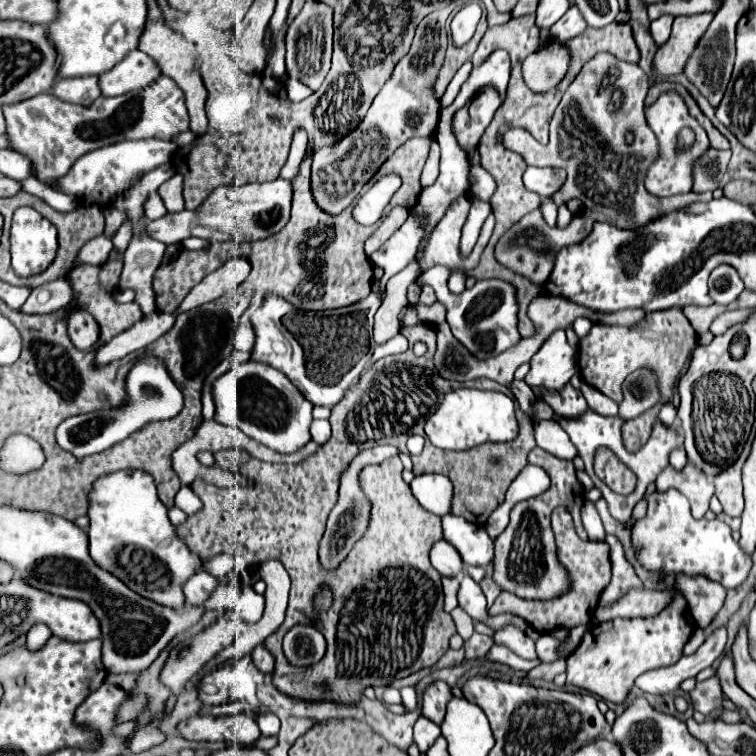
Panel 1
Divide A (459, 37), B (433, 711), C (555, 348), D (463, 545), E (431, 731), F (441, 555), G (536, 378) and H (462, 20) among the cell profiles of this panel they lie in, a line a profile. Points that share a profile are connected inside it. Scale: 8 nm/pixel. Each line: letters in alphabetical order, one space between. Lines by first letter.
A H
B
C G
D
E
F

